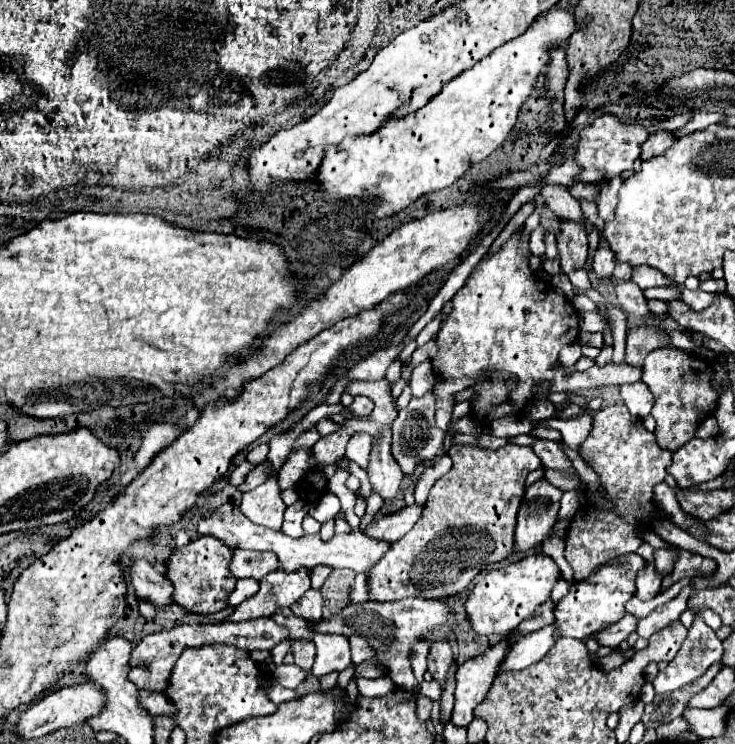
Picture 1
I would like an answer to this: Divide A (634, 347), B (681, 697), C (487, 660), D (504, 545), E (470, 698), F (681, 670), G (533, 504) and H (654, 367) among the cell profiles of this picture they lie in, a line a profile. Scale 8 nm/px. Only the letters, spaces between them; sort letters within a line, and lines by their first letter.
A
B
C E
D
F
G
H

